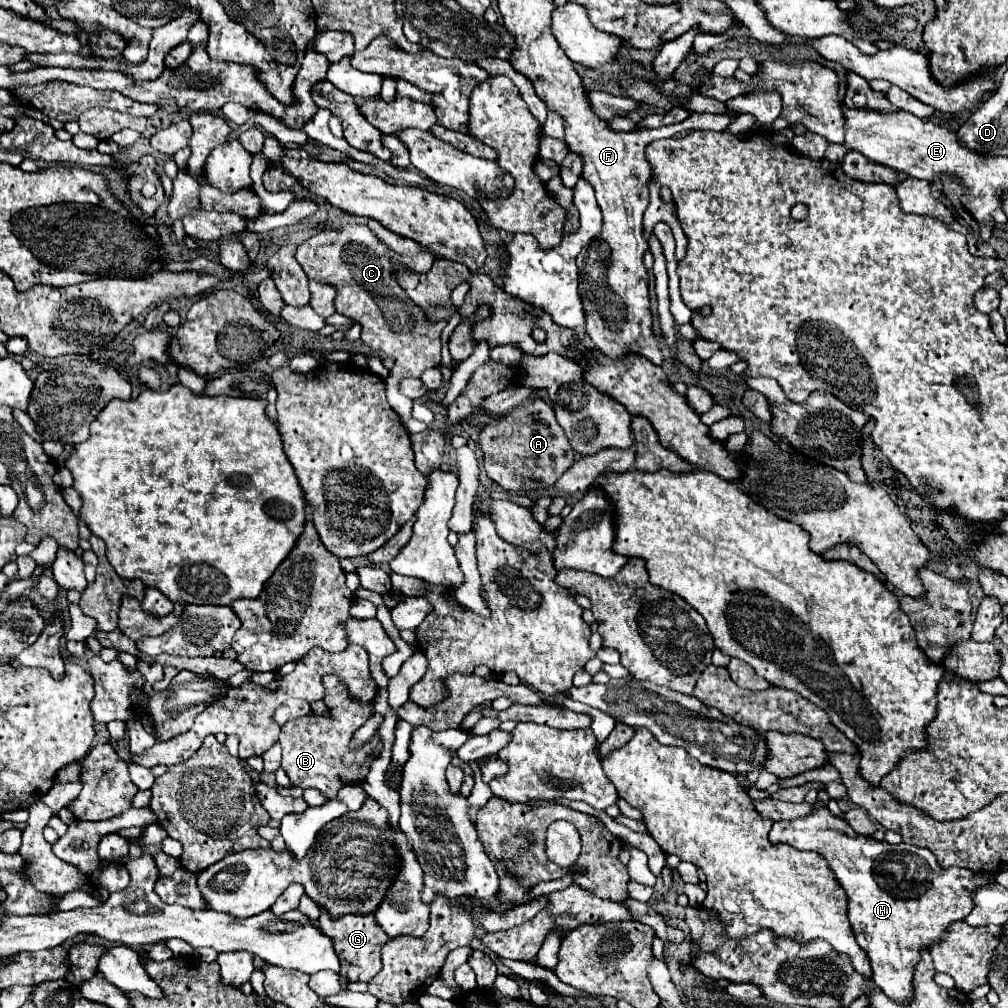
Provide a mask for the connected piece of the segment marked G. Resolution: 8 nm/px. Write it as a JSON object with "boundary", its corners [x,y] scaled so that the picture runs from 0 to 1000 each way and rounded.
{"boundary":[[[318,904],[316,910],[318,922],[328,930],[332,938],[332,945],[338,953],[338,967],[342,967],[346,973],[362,973],[366,975],[378,961],[378,939],[388,932],[380,922],[376,922],[376,916],[370,908],[342,908],[334,914],[330,914],[324,904]]]}

